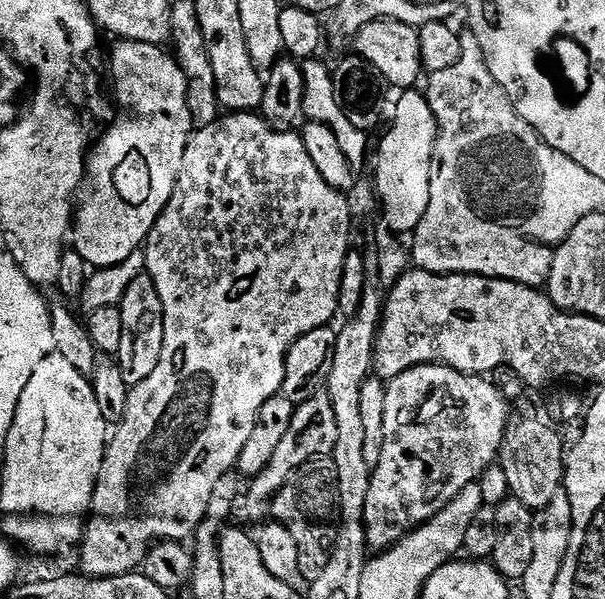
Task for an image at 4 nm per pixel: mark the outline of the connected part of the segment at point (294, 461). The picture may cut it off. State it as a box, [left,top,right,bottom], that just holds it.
[243,395,339,522]

